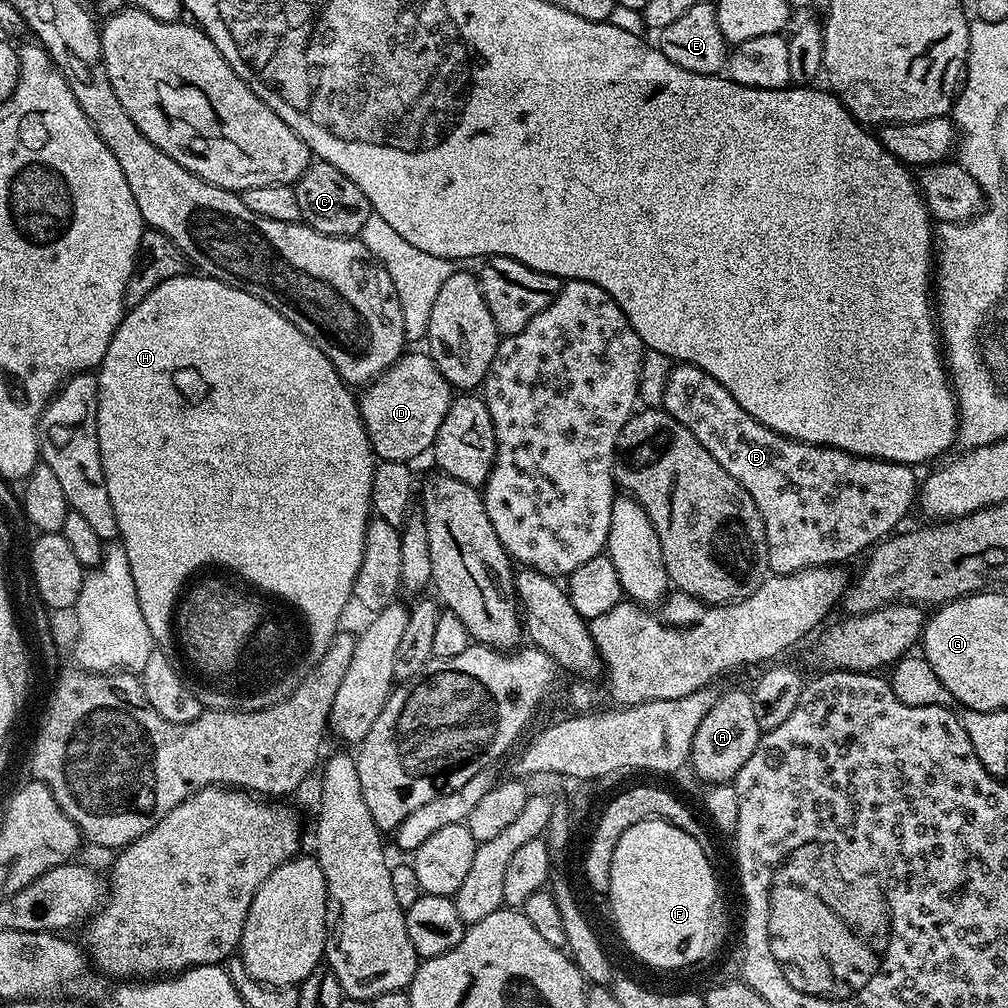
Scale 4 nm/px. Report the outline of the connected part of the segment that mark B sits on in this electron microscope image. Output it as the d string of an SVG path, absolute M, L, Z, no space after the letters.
M677 363L666 382L663 411L669 412L722 466L722 470L735 478L744 490L754 498L758 514L766 530L768 543L768 567L775 575L794 574L794 570L806 570L823 564L843 565L851 556L867 553L877 542L895 533L901 527L900 519L914 508L918 496L918 476L906 464L885 460L871 460L868 456L855 456L837 448L823 448L817 444L804 444L788 436L770 430L755 420L706 370L696 364Z

